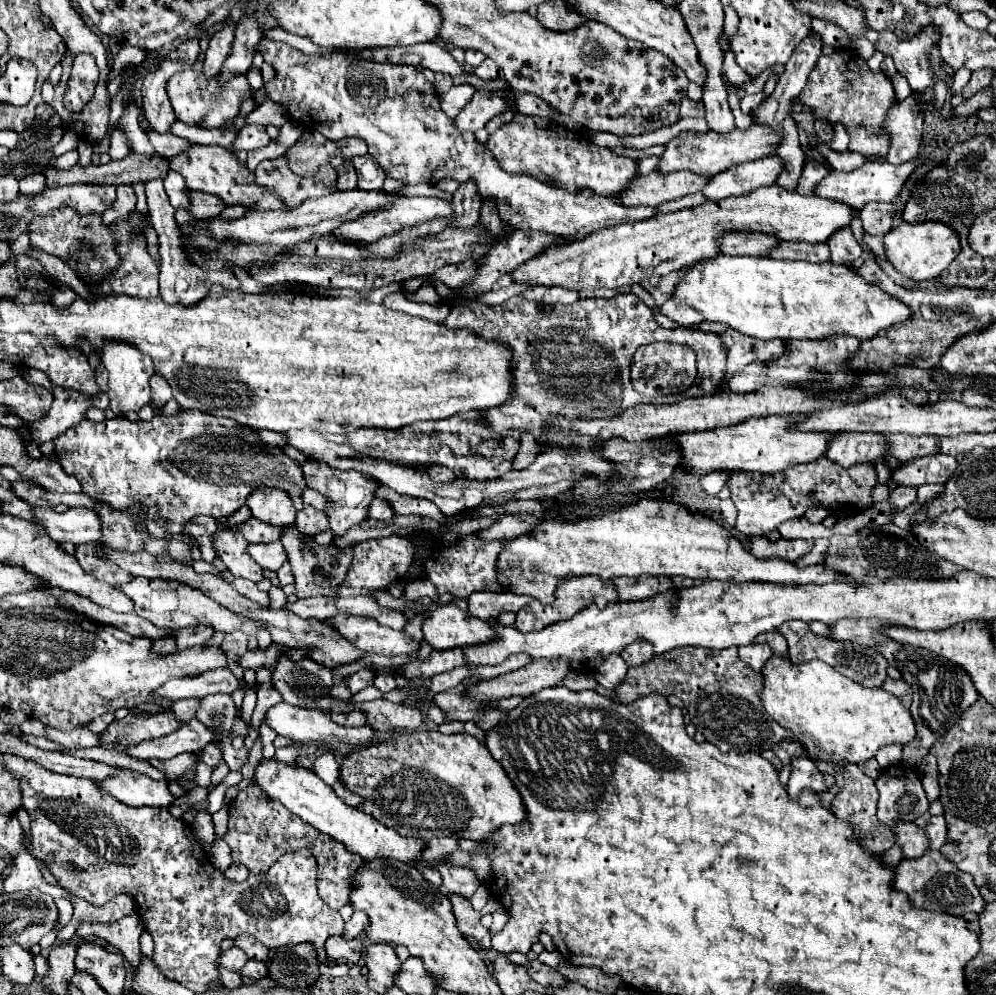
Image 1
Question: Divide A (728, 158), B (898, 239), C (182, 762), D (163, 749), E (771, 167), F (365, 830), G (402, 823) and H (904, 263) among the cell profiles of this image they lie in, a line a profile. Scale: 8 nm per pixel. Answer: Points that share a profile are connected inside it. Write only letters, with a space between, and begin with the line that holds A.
A
B H
C
D
E
F
G

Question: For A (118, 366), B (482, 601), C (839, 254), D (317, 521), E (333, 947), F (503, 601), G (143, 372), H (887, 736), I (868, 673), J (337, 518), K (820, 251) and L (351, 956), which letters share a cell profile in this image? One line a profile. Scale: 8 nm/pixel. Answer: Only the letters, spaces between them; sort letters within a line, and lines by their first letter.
A G
B F
C
D
E L
H
I
J
K

